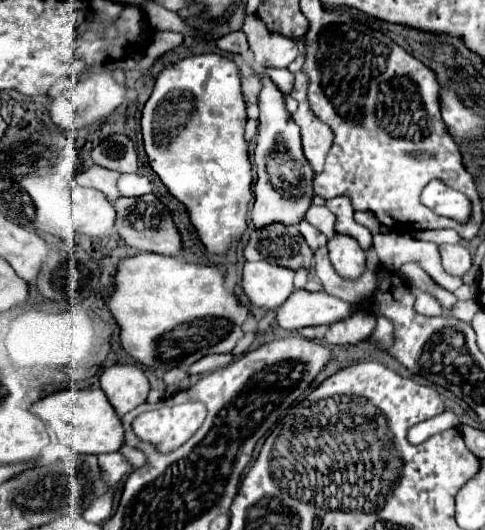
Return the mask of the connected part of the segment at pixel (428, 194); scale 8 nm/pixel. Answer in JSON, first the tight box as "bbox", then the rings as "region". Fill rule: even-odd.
{"bbox":[421,180,455,216],"region":[[[431,180],[421,192],[421,202],[435,214],[449,216],[449,202],[455,202],[455,190],[441,180]]]}

